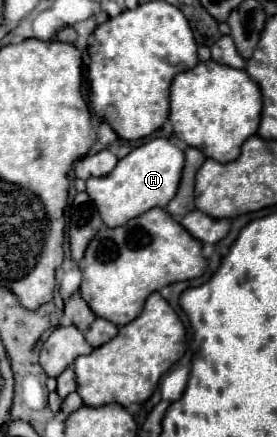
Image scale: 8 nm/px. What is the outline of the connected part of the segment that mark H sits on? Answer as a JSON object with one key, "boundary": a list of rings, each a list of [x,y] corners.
{"boundary":[[[157,137],[123,157],[111,175],[89,179],[87,193],[95,201],[103,223],[107,227],[121,227],[153,207],[165,207],[177,193],[183,161],[185,157],[181,149],[177,149],[169,139]]]}

